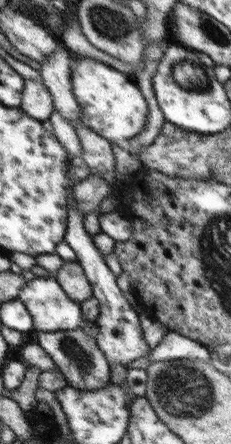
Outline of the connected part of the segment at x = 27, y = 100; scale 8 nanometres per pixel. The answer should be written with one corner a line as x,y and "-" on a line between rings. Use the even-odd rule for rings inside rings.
24,79
21,110
41,122
48,121
54,111
52,96
41,79

